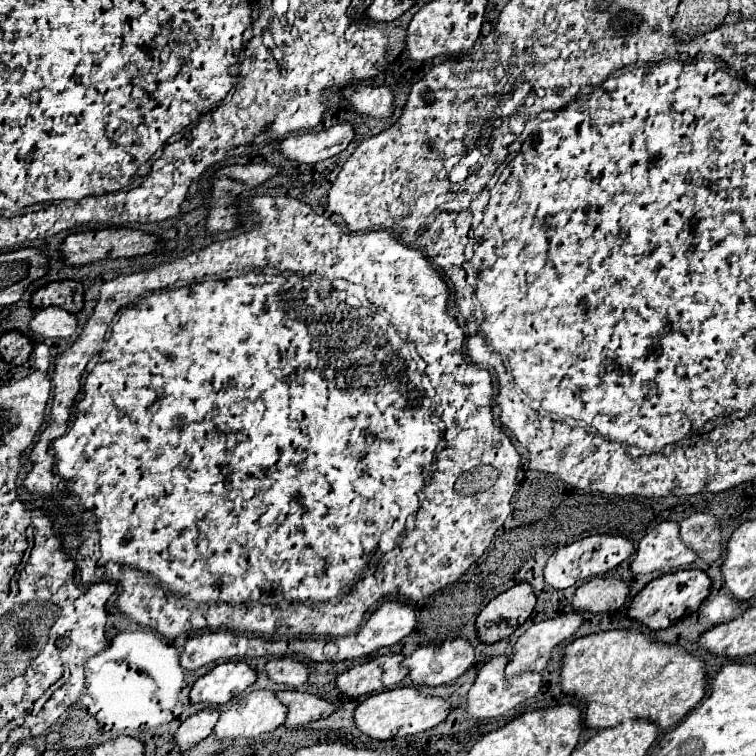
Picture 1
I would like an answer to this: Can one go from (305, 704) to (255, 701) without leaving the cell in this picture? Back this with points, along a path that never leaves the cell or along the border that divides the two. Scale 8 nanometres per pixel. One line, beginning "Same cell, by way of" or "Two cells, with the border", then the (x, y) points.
Two cells, with the border (276, 692), (276, 696), (279, 698), (279, 701), (282, 701), (283, 705), (285, 705), (285, 707), (287, 708), (285, 722), (282, 724), (282, 726)

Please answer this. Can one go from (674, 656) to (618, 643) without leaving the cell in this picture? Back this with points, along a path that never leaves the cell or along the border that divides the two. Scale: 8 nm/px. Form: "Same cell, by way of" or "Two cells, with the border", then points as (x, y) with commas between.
Same cell, by way of (646, 653)

